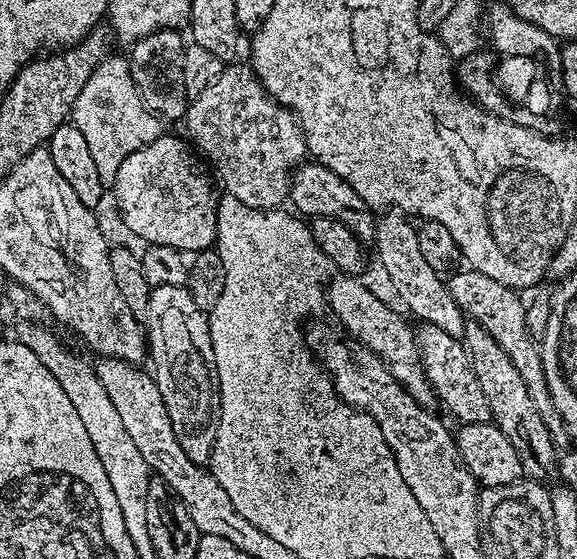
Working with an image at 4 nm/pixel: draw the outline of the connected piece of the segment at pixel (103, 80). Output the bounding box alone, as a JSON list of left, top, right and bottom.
[71,56,163,188]

